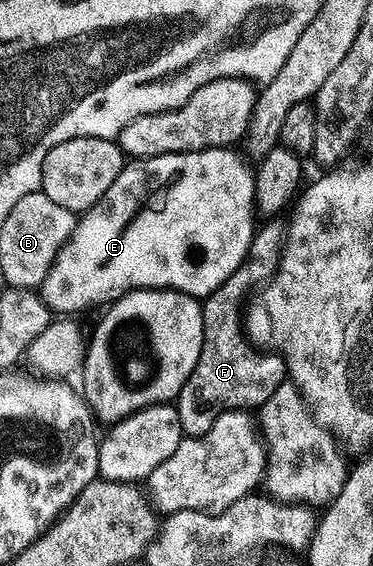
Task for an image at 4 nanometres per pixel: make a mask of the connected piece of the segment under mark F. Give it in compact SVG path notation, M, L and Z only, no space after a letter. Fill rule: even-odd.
M268 219L263 223L265 225L261 229L259 226L253 232L248 254L238 271L234 271L234 275L230 275L230 279L226 279L226 283L219 285L209 297L203 298L200 307L204 328L202 351L194 371L190 371L190 379L186 379L180 396L174 402L180 425L189 437L201 437L210 431L218 415L231 409L259 410L286 379L284 361L279 353L257 349L244 332L242 310L254 291L271 281L276 274L284 241L288 238L288 226L284 221Z

